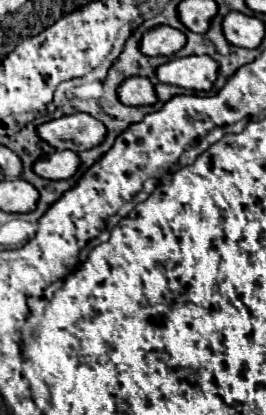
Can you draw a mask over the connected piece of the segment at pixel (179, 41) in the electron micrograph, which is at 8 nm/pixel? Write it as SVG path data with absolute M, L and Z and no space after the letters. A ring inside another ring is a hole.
M158 26L144 34L142 40L142 52L146 56L172 56L178 50L182 50L186 44L186 34L170 28L170 26Z

